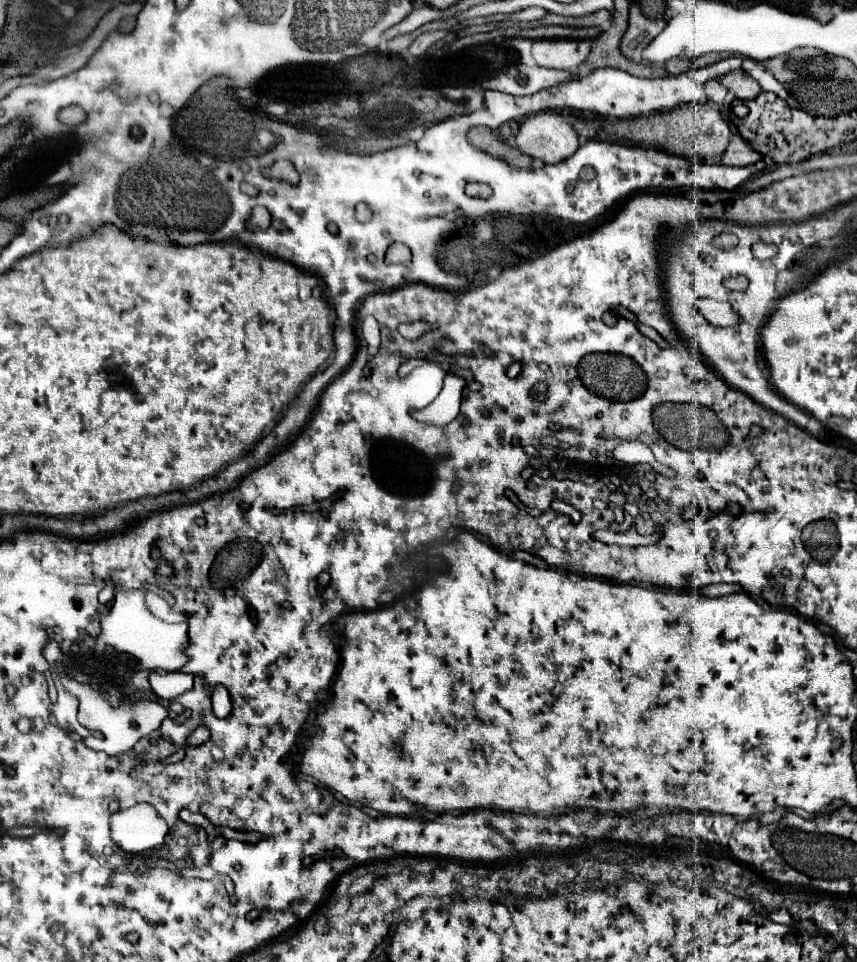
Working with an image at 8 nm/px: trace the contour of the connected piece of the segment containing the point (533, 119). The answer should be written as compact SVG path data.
M556 111L529 116L516 135L516 145L544 163L558 163L570 157L580 141L574 127Z

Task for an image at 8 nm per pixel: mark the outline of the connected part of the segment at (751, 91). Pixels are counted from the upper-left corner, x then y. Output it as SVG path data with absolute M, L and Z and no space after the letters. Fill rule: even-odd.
M742 69L724 75L720 81L722 81L724 87L728 87L728 91L734 93L738 99L754 99L754 97L758 97L758 93L762 91L760 83L758 83L756 79L752 79L748 73L744 73Z

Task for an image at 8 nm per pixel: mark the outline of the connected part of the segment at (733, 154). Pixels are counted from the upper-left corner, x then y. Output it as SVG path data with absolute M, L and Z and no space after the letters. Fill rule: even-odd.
M734 137L728 145L728 149L724 151L724 157L722 157L722 163L724 165L734 165L734 167L744 167L744 165L752 165L756 161L760 161L762 155L758 151L754 151L744 139Z

